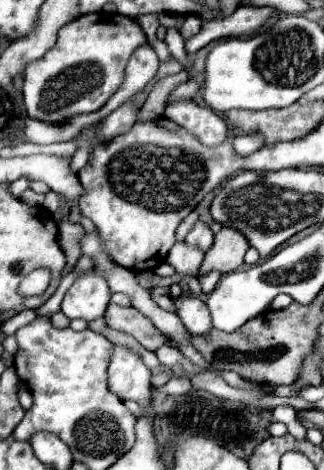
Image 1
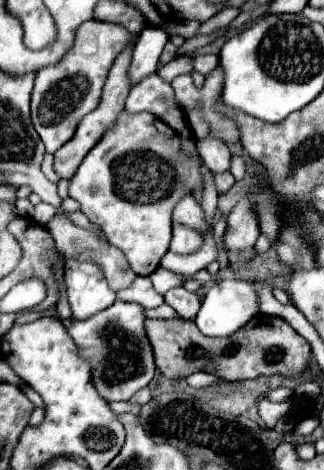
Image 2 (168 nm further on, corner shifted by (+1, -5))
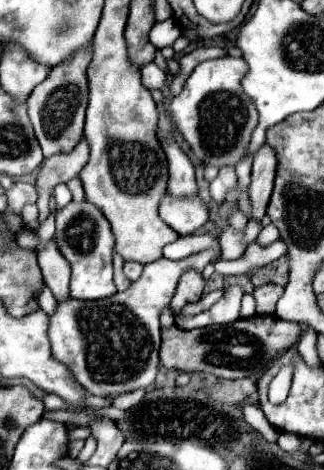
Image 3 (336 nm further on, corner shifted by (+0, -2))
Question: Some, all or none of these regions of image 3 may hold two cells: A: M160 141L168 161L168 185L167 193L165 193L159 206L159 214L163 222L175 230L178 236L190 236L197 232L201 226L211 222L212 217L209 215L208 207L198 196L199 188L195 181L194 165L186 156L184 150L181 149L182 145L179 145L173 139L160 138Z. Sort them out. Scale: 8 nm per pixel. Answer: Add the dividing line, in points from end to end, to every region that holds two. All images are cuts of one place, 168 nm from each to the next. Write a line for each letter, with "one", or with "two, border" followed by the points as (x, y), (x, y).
A: two, border (167, 193), (183, 197), (197, 195)

